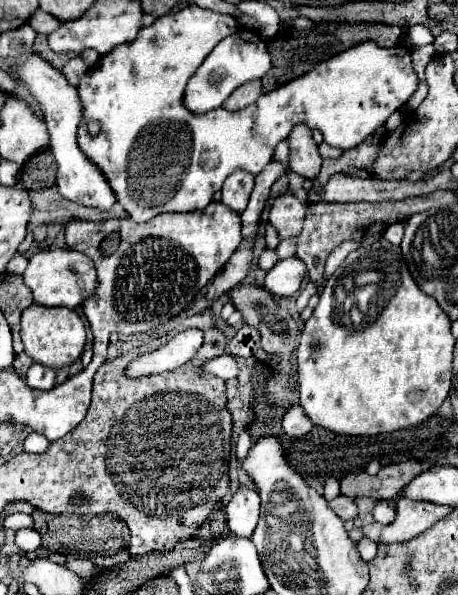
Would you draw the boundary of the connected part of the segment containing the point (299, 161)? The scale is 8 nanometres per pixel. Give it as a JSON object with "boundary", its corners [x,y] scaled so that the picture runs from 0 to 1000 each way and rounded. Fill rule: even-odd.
{"boundary":[[[662,208],[644,212],[640,222],[627,232],[635,259],[631,259],[631,282],[662,296],[666,303],[688,303],[705,266],[692,255],[692,242],[679,232],[679,218],[670,218]]]}

